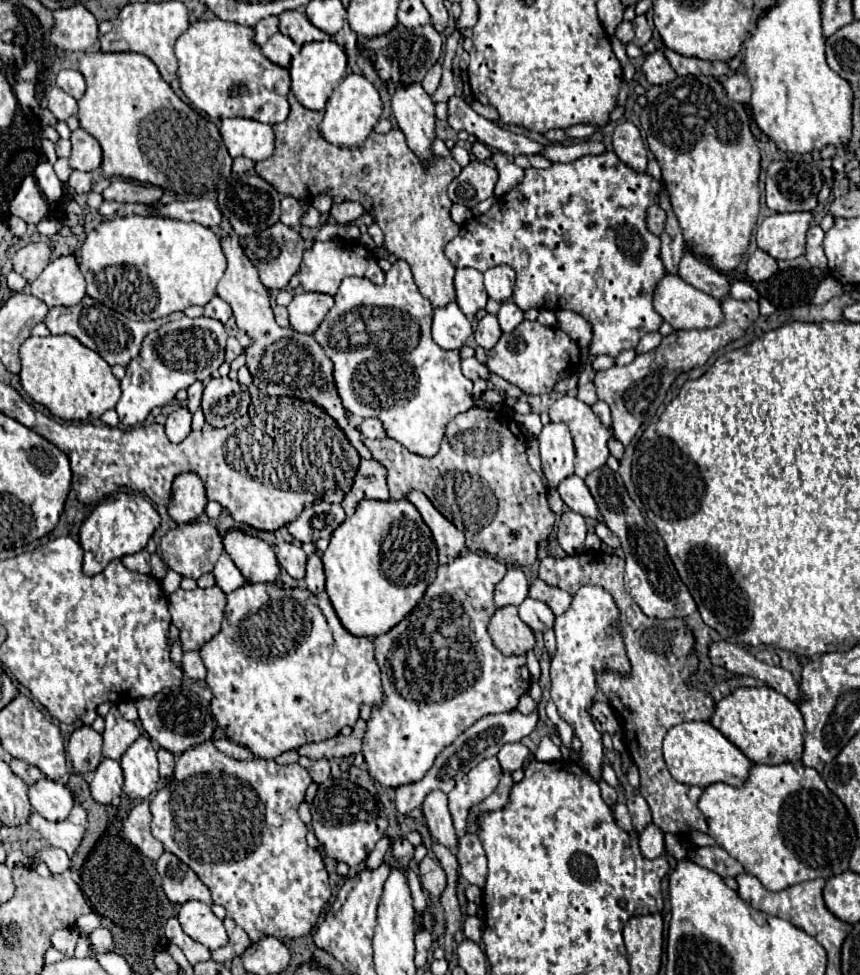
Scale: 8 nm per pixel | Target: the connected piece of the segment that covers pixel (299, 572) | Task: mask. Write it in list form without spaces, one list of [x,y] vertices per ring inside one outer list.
[[[280,543],[278,551],[276,551],[278,563],[282,569],[286,569],[286,573],[298,581],[304,579],[304,569],[306,569],[306,559],[308,555],[304,553],[302,547],[294,545],[294,543]]]

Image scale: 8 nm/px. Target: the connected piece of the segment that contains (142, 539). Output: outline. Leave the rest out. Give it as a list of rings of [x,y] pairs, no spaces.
[[[142,493],[110,495],[90,513],[90,517],[80,527],[80,545],[84,549],[84,573],[102,573],[112,559],[120,559],[124,555],[142,551],[158,527],[160,515],[154,509],[154,505],[144,499]]]

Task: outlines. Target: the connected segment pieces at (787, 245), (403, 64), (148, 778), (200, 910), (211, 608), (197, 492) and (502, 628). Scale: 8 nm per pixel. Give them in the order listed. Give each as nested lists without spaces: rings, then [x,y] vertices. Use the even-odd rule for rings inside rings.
[[[812,213],[770,215],[758,227],[758,247],[774,259],[796,259],[804,255],[806,231],[810,221]]]
[[[396,25],[392,31],[378,35],[378,37],[358,37],[358,49],[360,51],[372,51],[374,61],[372,69],[382,81],[384,89],[392,93],[394,87],[410,87],[412,83],[422,83],[428,69],[440,59],[442,53],[442,37],[434,27],[420,25],[414,29],[406,29]]]
[[[138,737],[120,759],[126,795],[132,799],[148,799],[158,787],[158,757],[148,737]]]
[[[200,901],[184,903],[180,907],[178,921],[182,925],[182,931],[190,939],[202,943],[210,951],[216,951],[228,943],[228,935],[222,919],[218,919],[206,903]]]
[[[214,585],[210,589],[196,587],[194,591],[178,589],[176,593],[172,593],[168,597],[168,603],[170,603],[168,607],[170,607],[172,623],[180,629],[180,639],[182,639],[184,651],[202,649],[204,643],[208,643],[220,631],[220,623],[222,623],[222,617],[224,617],[224,607],[226,607],[226,595],[218,585]]]
[[[182,473],[174,479],[168,513],[178,525],[196,521],[204,513],[206,503],[206,489],[198,475]]]
[[[514,605],[496,609],[488,625],[488,635],[504,655],[526,655],[534,647],[534,633],[518,617]]]

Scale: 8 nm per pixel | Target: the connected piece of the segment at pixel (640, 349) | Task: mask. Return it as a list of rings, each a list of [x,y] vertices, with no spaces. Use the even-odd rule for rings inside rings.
[[[658,331],[646,333],[646,335],[640,339],[640,343],[638,343],[638,347],[636,347],[636,353],[646,353],[646,351],[656,349],[658,343],[660,343],[660,339],[662,339],[662,335],[660,335]]]

